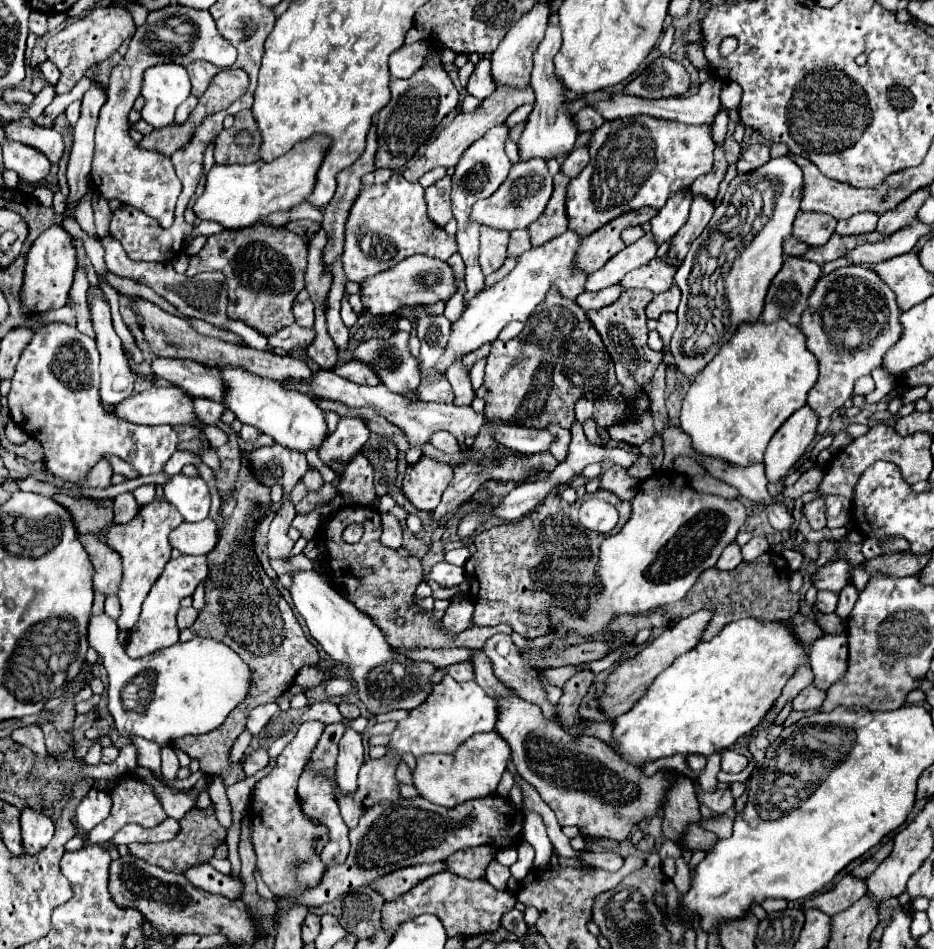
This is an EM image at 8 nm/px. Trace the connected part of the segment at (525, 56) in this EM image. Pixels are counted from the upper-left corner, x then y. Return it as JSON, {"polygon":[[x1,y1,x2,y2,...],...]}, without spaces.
{"polygon":[[551,2,535,4,535,8,531,8,531,12,527,12,519,22,515,22,509,28,509,32,501,40,499,48,491,54,493,78,499,86,503,86,503,84,507,84,507,86,527,86,529,84,531,70,533,70,533,54,535,54,535,48,539,46,539,40,543,40,543,32,547,30,547,22,549,22,551,14,553,14]]}

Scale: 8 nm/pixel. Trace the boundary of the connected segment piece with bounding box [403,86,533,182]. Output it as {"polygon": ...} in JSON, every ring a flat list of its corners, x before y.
{"polygon":[[527,86,527,88,499,88,499,90,493,92,489,98,485,98,477,110,473,110,473,112,469,112,469,114,463,114,463,112,457,114,457,116,453,118,453,122,451,122,449,126,445,126,445,128,441,130,441,134,435,138,435,142,427,148,423,160,421,160,421,162,415,162,411,168,407,168,403,176,405,176,409,182,417,182,419,176,423,176,425,172,429,172,429,170,433,170,433,168,437,168,437,166,445,166,445,168,455,166,455,164,459,162,461,154,463,154,475,140,479,140,479,136,483,136,491,126,501,124,515,108,519,108,519,106,523,106,523,104,531,104,531,102,533,102,531,98,533,98,533,88,531,88,531,86]]}

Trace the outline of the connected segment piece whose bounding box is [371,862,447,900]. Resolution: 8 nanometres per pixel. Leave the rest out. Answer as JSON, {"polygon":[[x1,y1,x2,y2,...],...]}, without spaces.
{"polygon":[[435,862,435,864,417,864,417,866,407,866,401,870,395,870,379,880,375,880,371,886,383,894,385,900,395,900,399,896,403,896,407,890,411,890,415,884,423,882,425,878,439,874,439,872,447,872,447,864,445,862]]}

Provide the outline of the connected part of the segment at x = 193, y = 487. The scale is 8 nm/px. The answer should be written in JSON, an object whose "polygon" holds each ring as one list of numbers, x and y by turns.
{"polygon":[[171,476,163,484,163,492,187,522,199,522,209,516,209,488,201,477]]}

